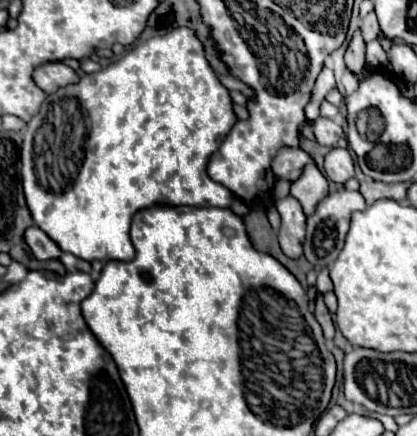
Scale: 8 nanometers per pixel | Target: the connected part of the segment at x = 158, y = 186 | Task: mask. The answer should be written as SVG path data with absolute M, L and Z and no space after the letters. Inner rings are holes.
M183 26L183 28L177 28L169 34L165 34L165 36L157 36L147 42L141 42L141 44L137 44L137 48L133 48L121 60L103 66L99 72L83 74L77 84L67 84L67 86L59 88L55 94L49 94L41 106L39 116L35 116L31 120L31 124L27 124L29 132L23 134L23 146L21 146L21 178L23 178L23 192L25 192L27 206L31 210L31 216L35 220L35 224L41 230L45 230L45 234L49 234L49 238L63 252L71 252L81 260L87 260L87 262L91 262L91 260L123 260L123 262L133 260L135 248L129 238L129 226L131 226L131 218L137 210L153 206L153 204L163 204L163 202L173 204L173 206L187 204L187 206L225 208L235 200L233 192L227 190L227 202L225 202L225 186L215 184L207 174L207 164L209 164L211 154L221 146L221 142L225 140L225 136L229 134L229 130L233 128L235 122L237 122L237 116L233 110L231 94L219 82L217 72L209 66L209 62L205 58L205 48L193 28ZM67 146L71 146L75 150L75 154L69 154L67 150L63 150Z

